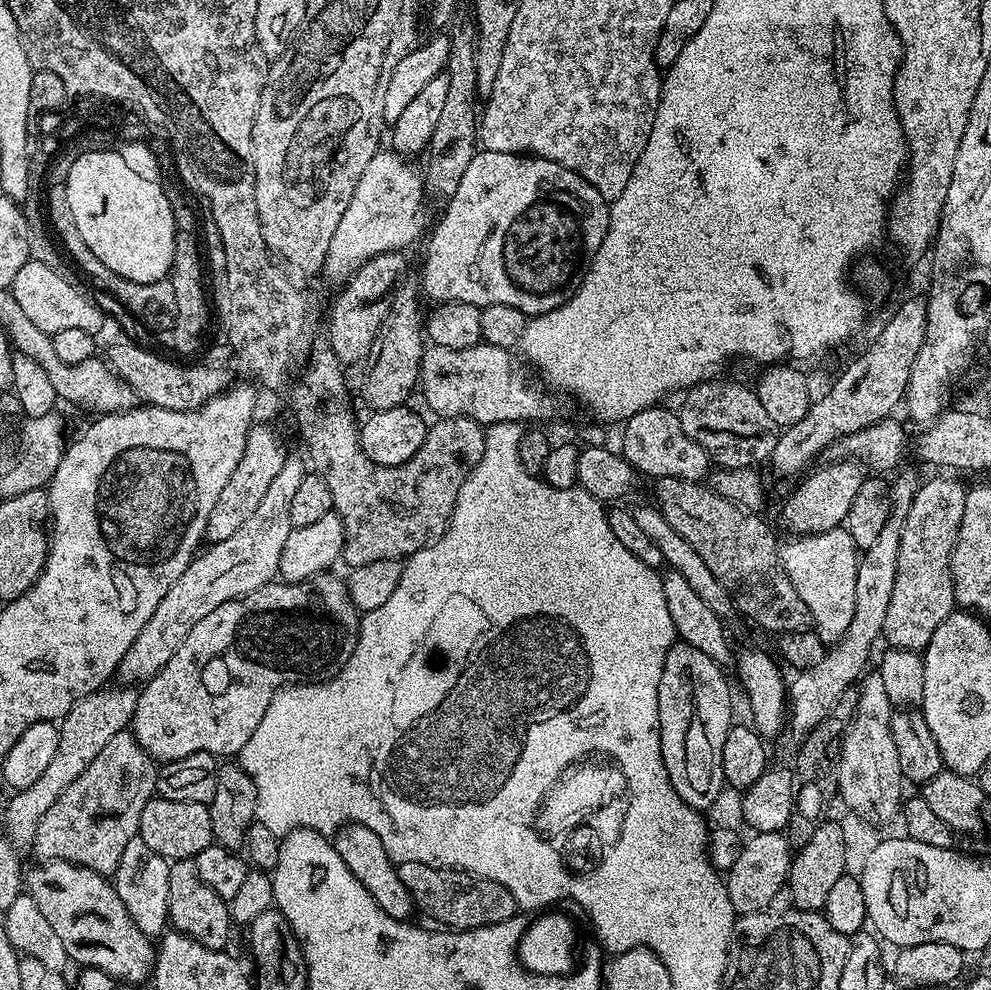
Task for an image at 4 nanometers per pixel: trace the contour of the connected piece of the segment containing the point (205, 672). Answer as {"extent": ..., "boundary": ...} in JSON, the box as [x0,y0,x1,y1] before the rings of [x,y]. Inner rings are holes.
{"extent":[130,571,361,762],"boundary":[[[326,571],[293,584],[263,584],[239,600],[210,610],[202,622],[195,624],[182,638],[182,646],[174,650],[174,658],[139,689],[130,731],[144,753],[156,762],[199,752],[209,752],[217,758],[235,757],[250,742],[250,734],[258,730],[258,722],[262,722],[262,714],[266,714],[266,706],[270,706],[270,698],[278,689],[289,684],[323,682],[340,673],[350,654],[354,654],[361,613],[354,606],[347,583],[332,575]]]}

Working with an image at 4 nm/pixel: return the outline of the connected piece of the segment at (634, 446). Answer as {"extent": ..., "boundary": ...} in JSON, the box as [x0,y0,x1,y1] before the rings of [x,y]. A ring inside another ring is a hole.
{"extent":[622,406,710,481],"boundary":[[[653,406],[636,412],[623,421],[624,448],[622,455],[637,473],[645,472],[649,478],[669,476],[683,480],[703,481],[709,475],[710,457],[706,449],[698,446],[694,438],[690,438],[682,430],[680,417],[675,411],[664,406]]]}

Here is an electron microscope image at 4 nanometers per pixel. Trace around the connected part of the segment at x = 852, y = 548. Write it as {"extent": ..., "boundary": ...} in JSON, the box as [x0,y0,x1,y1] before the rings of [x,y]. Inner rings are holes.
{"extent":[779,527,858,646],"boundary":[[[847,527],[826,530],[809,536],[796,536],[779,545],[780,561],[798,590],[798,598],[806,602],[806,610],[814,625],[814,631],[820,635],[826,646],[836,644],[850,618],[854,618],[854,578],[858,563],[858,549],[850,538]]]}

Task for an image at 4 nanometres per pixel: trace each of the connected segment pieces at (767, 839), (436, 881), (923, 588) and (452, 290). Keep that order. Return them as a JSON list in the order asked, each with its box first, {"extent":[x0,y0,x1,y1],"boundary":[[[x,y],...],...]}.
[{"extent":[726,832,794,914],"boundary":[[[757,832],[743,841],[738,862],[726,874],[730,902],[737,914],[762,912],[773,907],[776,895],[785,891],[794,849],[784,832]]]},{"extent":[396,862,518,930],"boundary":[[[402,862],[396,864],[396,873],[398,878],[402,878],[402,886],[406,886],[412,895],[413,905],[448,930],[506,922],[506,918],[515,916],[518,911],[514,894],[510,894],[506,886],[481,876],[471,876],[469,872],[459,872],[456,868],[435,868],[422,862]]]},{"extent":[883,474,968,653],"boundary":[[[936,474],[933,480],[925,479],[921,483],[919,490],[914,494],[914,502],[910,506],[910,514],[906,514],[906,522],[902,526],[902,542],[898,542],[898,574],[894,574],[894,591],[890,593],[890,607],[886,610],[886,622],[884,623],[883,639],[887,641],[891,647],[901,648],[902,650],[910,650],[911,652],[923,653],[924,647],[930,642],[930,638],[934,638],[934,630],[938,630],[938,626],[942,626],[942,622],[946,622],[946,618],[957,607],[954,598],[954,586],[952,585],[952,551],[956,545],[956,535],[958,534],[958,526],[962,522],[962,510],[966,506],[966,498],[968,497],[965,485],[960,485],[958,481],[951,480],[951,475]]]},{"extent":[422,150,609,318],"boundary":[[[487,150],[477,151],[472,157],[470,166],[466,166],[466,174],[462,174],[462,178],[458,182],[458,190],[454,190],[447,197],[448,205],[444,208],[444,217],[436,224],[436,229],[432,232],[432,237],[428,240],[428,253],[424,256],[424,284],[422,280],[422,292],[425,297],[428,296],[432,302],[455,302],[458,304],[474,304],[477,308],[482,309],[493,304],[494,306],[512,306],[514,310],[520,310],[524,316],[529,318],[541,316],[550,310],[554,310],[559,304],[563,304],[574,291],[574,285],[581,279],[582,273],[592,263],[592,257],[595,256],[598,246],[602,246],[602,238],[606,238],[606,230],[608,229],[608,209],[609,201],[602,198],[602,194],[598,194],[598,190],[594,190],[594,186],[590,186],[590,182],[586,182],[578,174],[574,174],[570,170],[566,170],[566,166],[558,166],[558,162],[550,162],[544,160],[540,156],[529,156],[519,152],[489,152]]]}]

